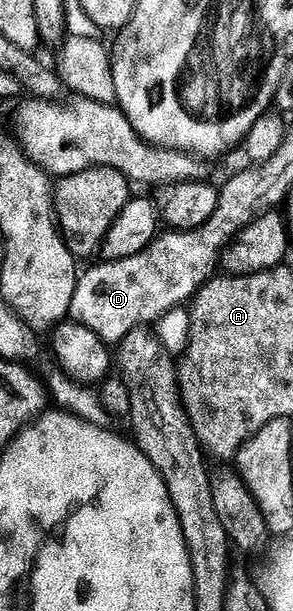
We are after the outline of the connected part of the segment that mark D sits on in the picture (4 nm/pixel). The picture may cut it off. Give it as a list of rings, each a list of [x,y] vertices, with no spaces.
[[[162,233],[132,257],[100,261],[79,274],[69,318],[91,329],[105,343],[116,345],[140,324],[153,324],[171,308],[189,302],[211,278],[214,263],[227,245],[224,239],[174,239]]]

